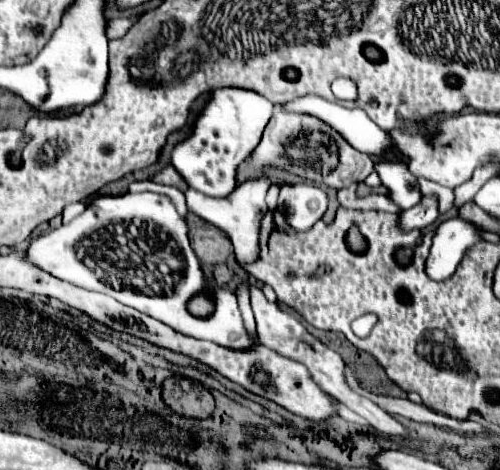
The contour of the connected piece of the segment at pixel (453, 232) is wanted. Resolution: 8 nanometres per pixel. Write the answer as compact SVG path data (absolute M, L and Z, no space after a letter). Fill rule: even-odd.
M461 216L449 218L439 224L439 228L433 234L433 246L431 254L427 258L427 274L433 280L445 280L449 278L461 258L467 254L469 248L473 248L477 242L477 224L471 220L465 220Z

